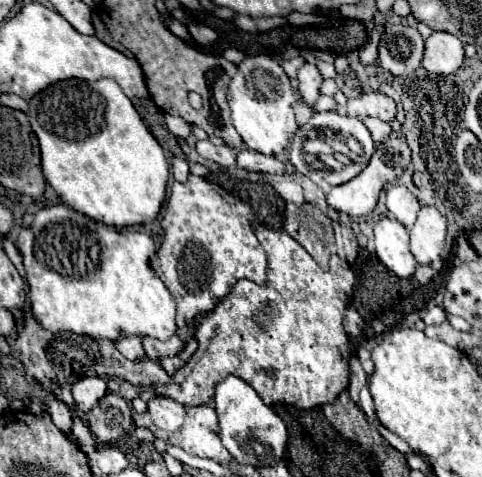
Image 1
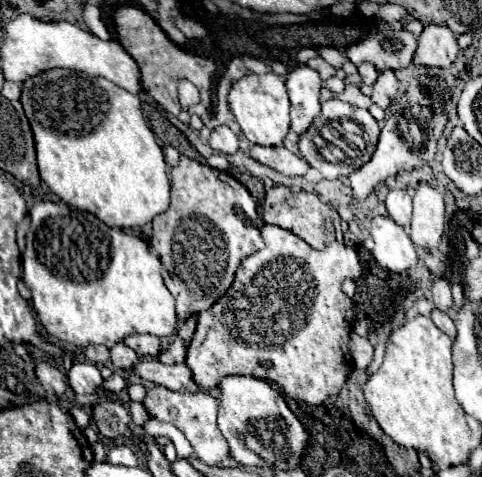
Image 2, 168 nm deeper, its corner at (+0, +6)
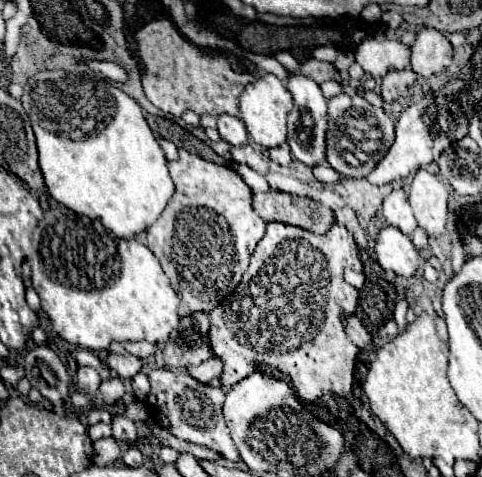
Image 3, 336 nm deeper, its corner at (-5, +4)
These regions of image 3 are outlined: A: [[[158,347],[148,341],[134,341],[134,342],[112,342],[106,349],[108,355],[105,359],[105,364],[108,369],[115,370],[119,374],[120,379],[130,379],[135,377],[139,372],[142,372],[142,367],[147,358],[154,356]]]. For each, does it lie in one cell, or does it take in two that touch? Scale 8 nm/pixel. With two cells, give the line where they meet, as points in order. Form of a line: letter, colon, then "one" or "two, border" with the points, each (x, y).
A: two, border (109, 354), (111, 352), (133, 354), (144, 361)

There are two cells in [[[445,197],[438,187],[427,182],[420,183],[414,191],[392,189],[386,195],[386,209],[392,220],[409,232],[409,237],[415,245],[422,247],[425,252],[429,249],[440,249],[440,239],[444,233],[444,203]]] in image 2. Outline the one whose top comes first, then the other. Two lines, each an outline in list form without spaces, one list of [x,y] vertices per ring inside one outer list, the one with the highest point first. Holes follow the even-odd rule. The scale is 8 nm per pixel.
[[[427,182],[420,183],[412,191],[413,212],[409,237],[415,245],[425,252],[429,249],[440,249],[440,239],[444,233],[445,197],[438,187]]]
[[[392,189],[386,195],[386,209],[392,220],[403,229],[409,230],[413,212],[412,191],[406,189]]]

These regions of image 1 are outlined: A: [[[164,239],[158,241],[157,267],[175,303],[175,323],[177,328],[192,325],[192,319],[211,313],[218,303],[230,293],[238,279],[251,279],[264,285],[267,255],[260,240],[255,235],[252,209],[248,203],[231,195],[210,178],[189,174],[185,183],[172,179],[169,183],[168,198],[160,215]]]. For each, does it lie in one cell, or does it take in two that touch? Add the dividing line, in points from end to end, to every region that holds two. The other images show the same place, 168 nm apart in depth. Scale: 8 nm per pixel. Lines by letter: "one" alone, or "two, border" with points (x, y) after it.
A: one

